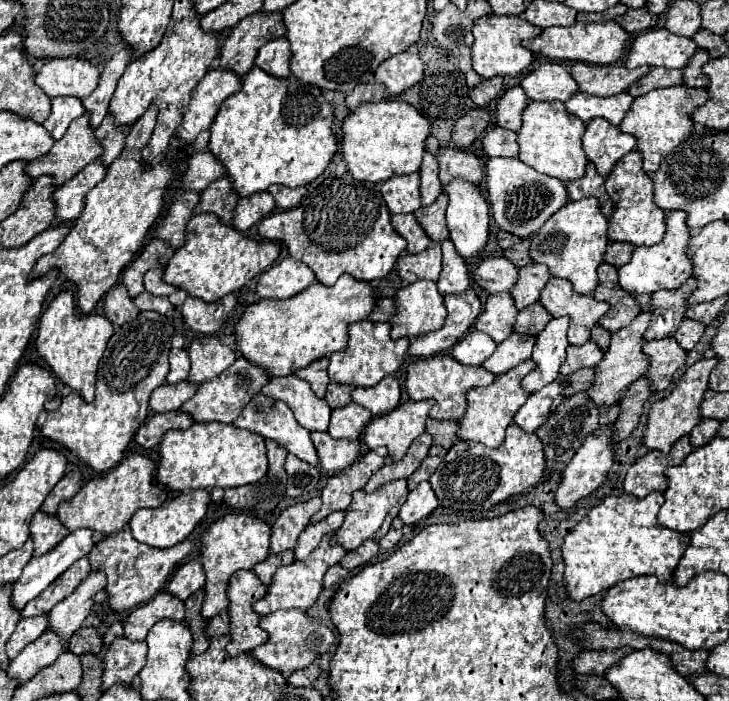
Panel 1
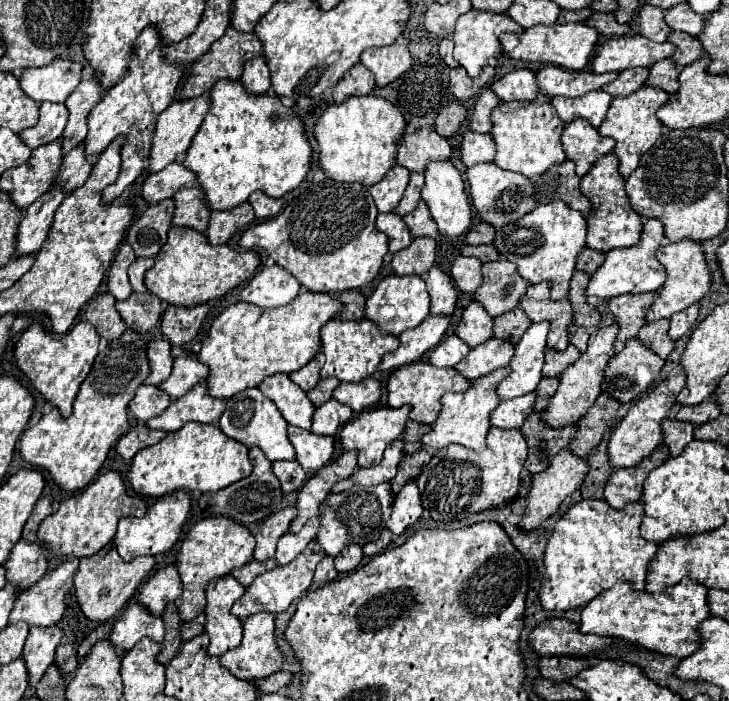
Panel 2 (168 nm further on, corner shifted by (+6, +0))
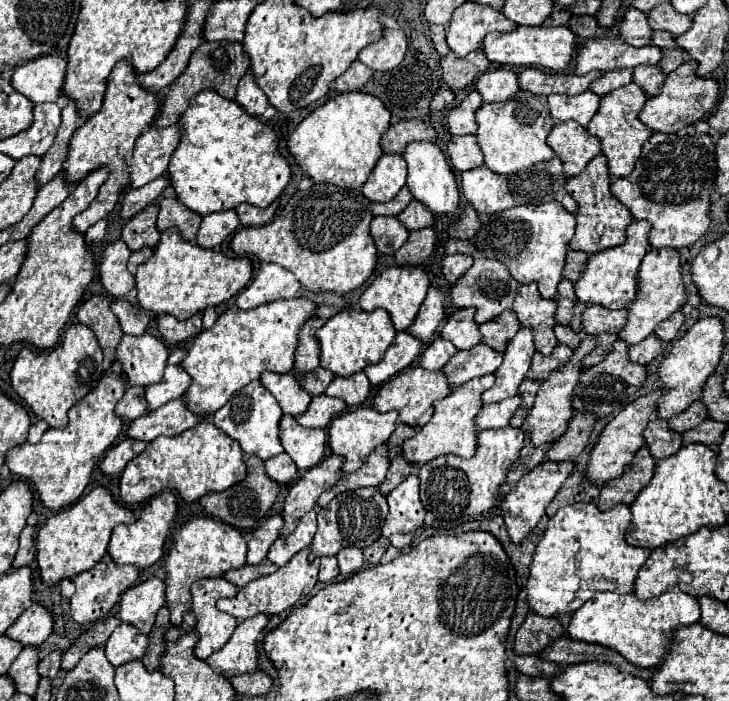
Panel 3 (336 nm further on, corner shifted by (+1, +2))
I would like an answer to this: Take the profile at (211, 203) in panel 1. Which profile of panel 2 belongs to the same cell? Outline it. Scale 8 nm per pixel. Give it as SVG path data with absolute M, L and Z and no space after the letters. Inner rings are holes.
M183 187L173 195L175 211L173 211L173 225L191 227L199 233L207 229L211 211L201 207L201 195L197 195L197 187Z

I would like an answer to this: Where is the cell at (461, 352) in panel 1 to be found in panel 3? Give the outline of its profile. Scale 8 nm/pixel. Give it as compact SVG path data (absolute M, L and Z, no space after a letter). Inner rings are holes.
M436 337L422 353L420 357L420 367L428 369L428 371L438 371L442 369L442 365L446 365L446 361L450 361L450 357L458 353L458 349L454 349L454 345L450 345L450 341Z

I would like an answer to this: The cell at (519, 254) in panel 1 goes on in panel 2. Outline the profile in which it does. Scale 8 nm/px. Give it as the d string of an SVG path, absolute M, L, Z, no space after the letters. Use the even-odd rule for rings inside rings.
M461 245L461 255L473 255L479 261L495 261L499 259L499 253L495 251L493 245L479 245L479 247L471 247L471 245Z

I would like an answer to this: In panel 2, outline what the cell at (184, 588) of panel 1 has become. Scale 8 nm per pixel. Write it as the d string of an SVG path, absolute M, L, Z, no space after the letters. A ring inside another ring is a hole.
M167 565L151 575L137 593L137 603L143 605L151 615L161 615L165 605L181 595L181 581L177 579L177 567Z

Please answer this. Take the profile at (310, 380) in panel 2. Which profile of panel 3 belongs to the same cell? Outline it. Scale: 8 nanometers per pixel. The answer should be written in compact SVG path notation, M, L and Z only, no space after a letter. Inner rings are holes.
M312 317L304 323L300 329L300 339L298 339L298 349L296 349L296 373L312 373L314 369L320 367L320 345L316 339L316 331L324 325L326 321L320 317Z

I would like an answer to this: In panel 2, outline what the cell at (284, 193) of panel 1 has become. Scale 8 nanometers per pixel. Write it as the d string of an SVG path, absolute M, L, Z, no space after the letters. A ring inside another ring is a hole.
M261 191L249 195L247 201L255 211L255 219L271 219L283 209L283 199L269 199L267 195L261 195Z

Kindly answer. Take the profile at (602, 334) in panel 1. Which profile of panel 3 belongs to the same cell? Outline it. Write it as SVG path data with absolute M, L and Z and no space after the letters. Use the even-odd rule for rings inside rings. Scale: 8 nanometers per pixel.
M556 325L554 333L556 333L556 337L558 337L560 343L570 345L572 349L576 349L580 345L580 341L582 341L582 335L576 333L576 331L572 331L568 325Z

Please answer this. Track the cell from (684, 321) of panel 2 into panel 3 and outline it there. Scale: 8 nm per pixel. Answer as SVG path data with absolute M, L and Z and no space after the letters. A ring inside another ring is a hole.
M676 311L676 313L672 313L672 317L662 321L658 325L658 329L654 329L654 335L658 335L662 341L672 341L682 325L684 325L684 313Z

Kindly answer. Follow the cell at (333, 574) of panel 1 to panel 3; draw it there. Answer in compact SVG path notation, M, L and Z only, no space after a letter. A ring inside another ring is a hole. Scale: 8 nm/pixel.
M322 557L322 563L320 563L320 581L328 583L332 579L336 579L340 573L338 569L338 563L336 563L336 557Z

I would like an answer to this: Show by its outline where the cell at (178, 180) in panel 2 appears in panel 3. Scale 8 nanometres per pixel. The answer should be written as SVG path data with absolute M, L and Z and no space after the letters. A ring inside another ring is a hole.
M166 175L154 179L152 183L138 187L138 189L130 189L122 201L122 217L130 219L134 217L138 211L142 211L144 207L148 207L150 203L154 203L166 189Z

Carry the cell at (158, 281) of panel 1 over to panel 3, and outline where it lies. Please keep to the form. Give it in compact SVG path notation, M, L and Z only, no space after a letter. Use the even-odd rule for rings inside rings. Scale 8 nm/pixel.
M144 247L144 249L136 251L136 253L132 253L132 257L128 259L128 271L130 271L132 275L136 275L136 269L138 269L138 265L146 263L150 257L152 257L152 249L150 249L150 247Z

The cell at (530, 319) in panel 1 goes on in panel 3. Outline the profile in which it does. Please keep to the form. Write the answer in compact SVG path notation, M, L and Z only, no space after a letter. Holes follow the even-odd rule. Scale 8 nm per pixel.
M504 311L496 319L482 323L480 333L482 333L482 343L490 345L496 351L504 351L508 341L518 333L522 325L518 325L518 317L514 317L514 311Z

